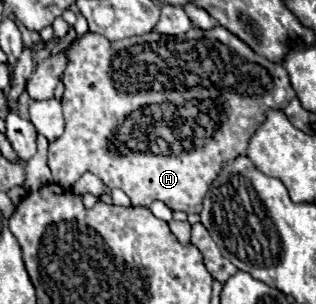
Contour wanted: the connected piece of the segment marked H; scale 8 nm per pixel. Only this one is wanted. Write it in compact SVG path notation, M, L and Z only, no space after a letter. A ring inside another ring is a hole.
M214 26L210 30L202 30L202 28L190 28L184 36L164 36L158 32L148 32L144 36L132 36L132 38L124 38L120 42L110 44L104 36L100 34L92 34L86 32L80 38L76 38L68 48L66 48L66 70L64 70L64 96L62 96L62 108L64 108L64 120L66 120L66 128L64 134L52 142L48 142L48 168L52 170L54 182L60 184L62 188L72 188L72 184L76 180L80 180L80 176L84 172L92 172L96 174L108 188L120 188L124 190L130 200L132 206L148 206L154 200L164 202L170 210L182 210L186 214L190 212L200 212L202 208L202 198L208 192L208 184L212 184L212 180L216 178L216 172L220 172L220 168L228 162L234 160L238 154L246 154L248 150L248 142L254 136L254 132L264 124L268 110L284 110L288 106L288 102L296 96L288 72L282 64L274 64L262 56L258 56L256 52L252 52L240 38L236 38L232 32L228 32L222 26ZM274 92L280 92L280 102L274 100Z

